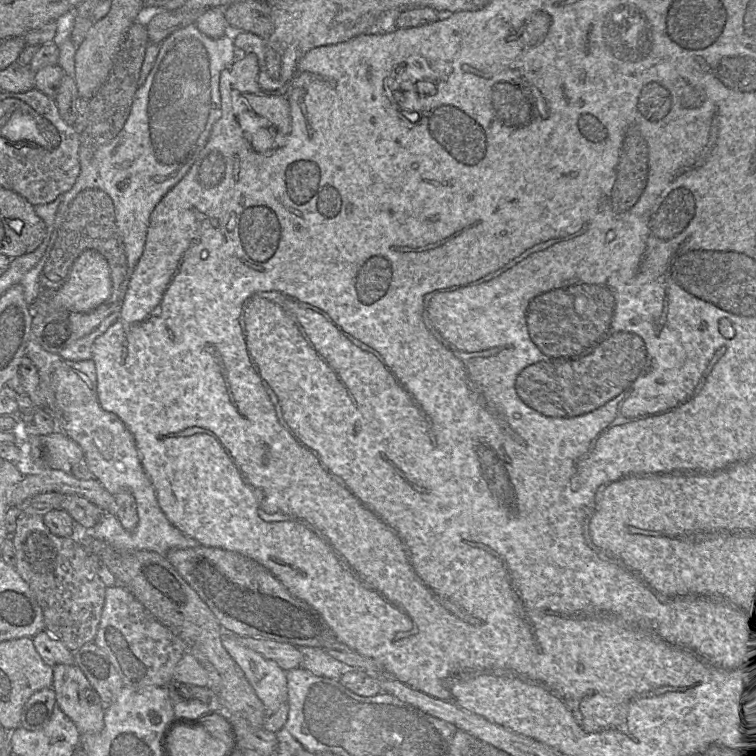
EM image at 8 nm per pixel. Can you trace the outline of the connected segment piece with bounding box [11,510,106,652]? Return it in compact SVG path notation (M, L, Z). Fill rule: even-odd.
M21 510L17 518L16 529L11 538L16 556L15 568L28 584L42 609L45 630L72 652L92 642L101 619L106 586L98 576L89 553L80 543L70 537L62 538L52 534L44 524L43 516L24 510Z

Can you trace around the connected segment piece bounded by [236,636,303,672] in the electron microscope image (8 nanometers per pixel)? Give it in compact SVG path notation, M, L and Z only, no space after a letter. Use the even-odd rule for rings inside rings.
M247 636L236 637L236 639L241 645L274 661L285 672L301 667L303 655L299 648L292 644Z

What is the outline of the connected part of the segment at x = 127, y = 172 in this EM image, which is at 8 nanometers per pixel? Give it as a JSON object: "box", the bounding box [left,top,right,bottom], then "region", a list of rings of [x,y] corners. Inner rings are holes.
{"box":[20,24,233,305],"region":[[[194,24],[174,31],[161,42],[146,81],[134,95],[122,130],[113,140],[95,151],[88,165],[80,167],[74,185],[62,195],[55,231],[48,246],[38,263],[20,282],[28,305],[32,305],[39,297],[39,276],[53,249],[68,206],[85,189],[100,189],[111,198],[130,278],[144,250],[151,213],[189,171],[221,116],[219,78],[223,70],[233,65],[233,53],[231,38],[223,36],[212,39],[201,33]]]}

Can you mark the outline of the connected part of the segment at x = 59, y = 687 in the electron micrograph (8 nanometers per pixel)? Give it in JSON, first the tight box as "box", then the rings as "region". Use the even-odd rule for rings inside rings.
{"box":[52,665,104,734],"region":[[[53,665],[52,689],[56,703],[81,734],[99,733],[104,728],[104,709],[88,679],[76,665]],[[88,694],[94,696],[91,702]]]}

